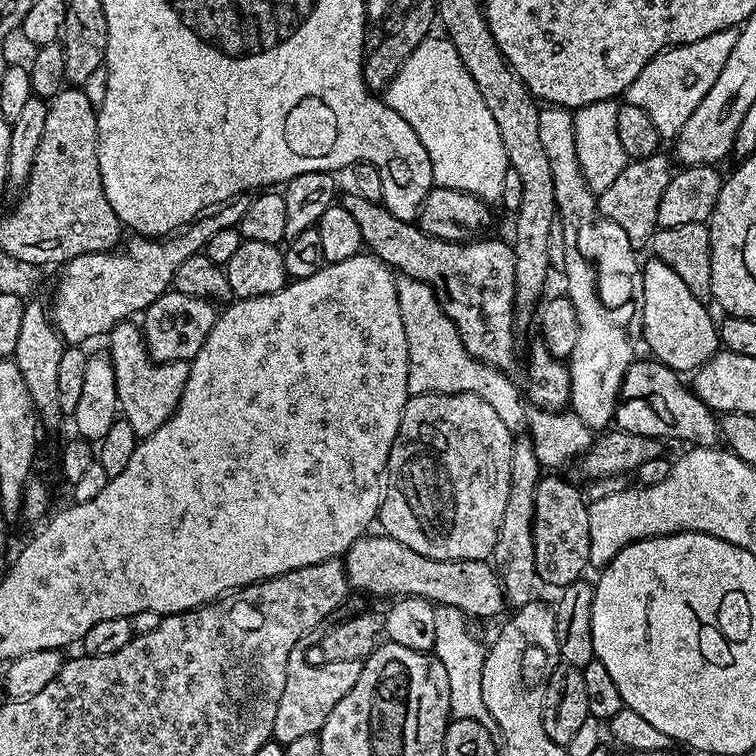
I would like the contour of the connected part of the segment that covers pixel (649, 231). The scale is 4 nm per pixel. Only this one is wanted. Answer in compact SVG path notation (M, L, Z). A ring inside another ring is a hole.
M658 151L650 158L629 162L622 170L622 174L618 174L618 178L614 178L611 186L606 186L606 190L599 193L598 196L599 215L605 220L618 222L618 226L622 226L622 230L626 230L626 238L630 238L630 246L637 250L647 249L652 243L652 235L658 230L656 223L658 218L658 202L662 202L662 194L665 193L666 186L674 175L673 161L671 159L668 161L664 155L663 151Z

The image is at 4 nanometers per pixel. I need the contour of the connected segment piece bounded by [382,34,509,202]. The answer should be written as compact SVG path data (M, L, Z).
M431 34L419 42L418 48L402 62L401 68L383 90L382 99L389 108L395 110L402 118L406 118L414 134L418 134L422 146L426 146L426 154L432 163L432 183L435 187L453 188L485 202L499 201L502 182L509 167L508 152L498 132L498 125L486 108L470 72L463 65L458 50L449 39L440 36Z

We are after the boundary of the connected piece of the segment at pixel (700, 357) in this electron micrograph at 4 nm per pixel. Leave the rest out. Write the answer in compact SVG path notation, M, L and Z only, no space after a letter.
M652 258L643 265L644 305L642 306L643 343L653 357L677 374L695 373L721 347L717 325L707 312L705 301L690 294L690 286L666 266L666 262Z

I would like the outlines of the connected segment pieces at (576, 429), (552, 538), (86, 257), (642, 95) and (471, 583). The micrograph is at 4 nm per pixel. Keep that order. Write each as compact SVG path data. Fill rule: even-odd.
M401 277L397 283L399 310L402 315L403 329L406 333L408 348L407 390L409 395L420 396L422 393L473 393L489 403L498 413L498 418L506 422L513 430L520 430L528 420L527 435L532 437L534 452L538 462L545 469L556 470L559 464L567 460L575 461L584 455L594 443L593 429L587 428L576 413L571 410L546 412L532 410L529 414L524 409L525 397L518 384L512 379L504 385L507 373L499 368L490 367L472 355L462 346L461 336L451 319L440 311L433 290L428 285L414 279Z
M560 474L541 475L538 490L534 498L534 566L539 583L553 584L556 590L563 590L567 584L581 579L584 568L589 567L590 558L590 518L588 517L589 501L568 480L556 476Z
M247 195L237 196L227 204L219 205L218 210L211 214L195 217L181 236L168 236L164 241L136 236L125 252L87 252L64 263L59 269L60 281L56 284L52 304L50 300L50 315L65 345L84 346L95 336L107 337L113 328L131 321L135 312L136 315L144 313L150 302L172 288L174 270L178 270L186 258L201 255L206 242L210 242L218 230L240 225L242 214L246 214L248 209L248 201Z
M727 28L693 44L680 44L660 52L628 87L627 103L638 106L638 110L646 110L662 138L679 136L686 118L694 114L698 102L706 98L710 86L714 86L718 74L722 74L722 66L726 66L726 58L730 58L730 50L734 50L739 37L736 28Z
M365 534L355 540L344 553L344 573L348 575L349 589L365 592L368 596L388 596L387 598L399 598L401 596L421 596L431 600L439 606L454 606L462 610L469 618L477 616L480 620L488 620L491 616L499 614L506 608L504 599L504 587L500 585L500 578L496 574L495 567L488 560L435 560L429 556L418 554L410 550L410 546L402 546L394 538L383 534Z

